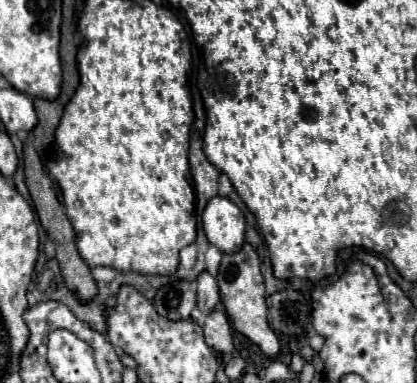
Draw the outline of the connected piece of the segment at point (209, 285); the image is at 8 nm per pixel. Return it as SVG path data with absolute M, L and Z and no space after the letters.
M203 271L197 279L197 307L209 315L211 311L215 311L215 307L219 305L219 287L213 275L209 275L207 271Z

